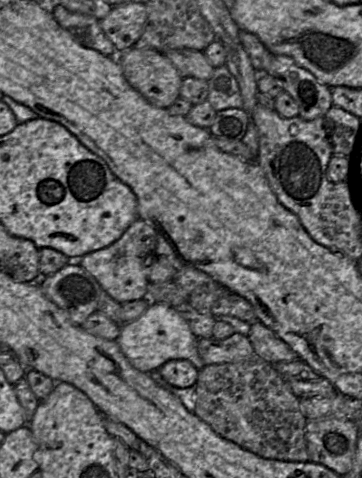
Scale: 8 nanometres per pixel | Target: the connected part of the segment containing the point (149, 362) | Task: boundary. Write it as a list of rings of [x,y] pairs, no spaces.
[[[150,303],[137,319],[120,325],[117,342],[123,354],[136,369],[150,373],[171,359],[189,360],[200,370],[205,365],[198,353],[197,340],[186,320],[173,307]]]

